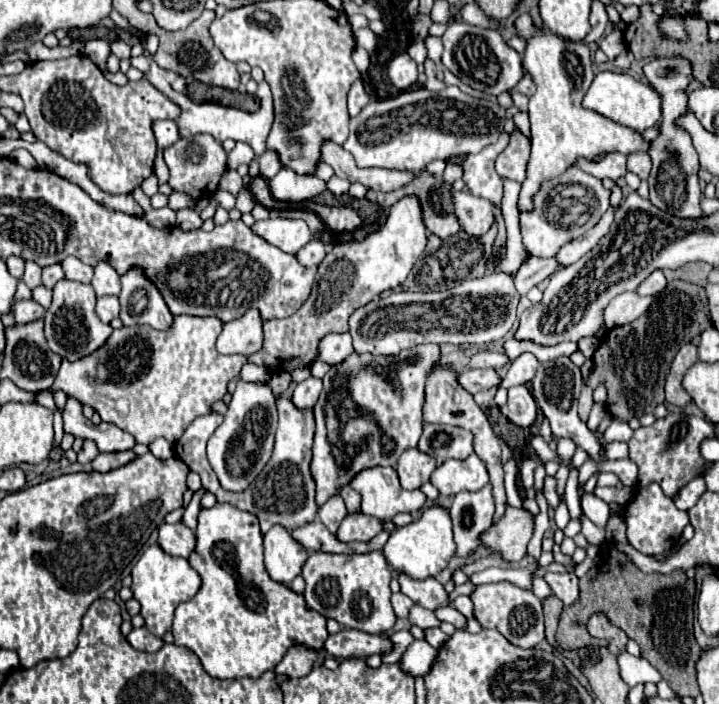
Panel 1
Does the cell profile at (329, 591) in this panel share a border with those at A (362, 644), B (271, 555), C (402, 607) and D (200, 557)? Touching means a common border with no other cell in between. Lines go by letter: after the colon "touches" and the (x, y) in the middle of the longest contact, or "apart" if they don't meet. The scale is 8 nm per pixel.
A: touches (361, 630)
B: touches (303, 564)
C: touches (392, 606)
D: touches (312, 609)

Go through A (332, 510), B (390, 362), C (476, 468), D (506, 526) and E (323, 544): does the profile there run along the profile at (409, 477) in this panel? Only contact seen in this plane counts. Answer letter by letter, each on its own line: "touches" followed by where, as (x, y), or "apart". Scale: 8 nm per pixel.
A: apart
B: touches (402, 453)
C: touches (432, 473)
D: apart
E: apart

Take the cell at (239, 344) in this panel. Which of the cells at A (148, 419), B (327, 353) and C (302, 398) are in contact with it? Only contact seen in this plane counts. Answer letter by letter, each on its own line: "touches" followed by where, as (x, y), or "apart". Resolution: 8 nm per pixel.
A: touches (222, 353)
B: apart
C: apart

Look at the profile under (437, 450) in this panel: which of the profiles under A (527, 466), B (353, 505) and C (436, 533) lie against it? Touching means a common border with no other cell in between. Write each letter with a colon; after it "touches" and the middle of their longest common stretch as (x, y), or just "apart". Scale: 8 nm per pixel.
A: apart
B: apart
C: apart

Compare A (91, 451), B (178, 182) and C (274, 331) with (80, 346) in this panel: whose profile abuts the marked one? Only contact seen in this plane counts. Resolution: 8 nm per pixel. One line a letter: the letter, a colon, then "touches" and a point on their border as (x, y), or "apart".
A: apart
B: apart
C: apart

